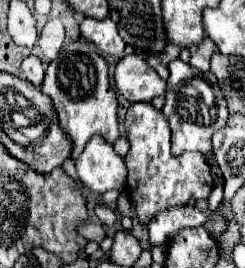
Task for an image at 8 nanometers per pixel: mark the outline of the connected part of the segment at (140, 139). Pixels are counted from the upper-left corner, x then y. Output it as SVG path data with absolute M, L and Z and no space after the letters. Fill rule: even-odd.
M135 102L127 110L125 132L131 142L131 150L125 156L125 164L129 170L127 176L127 192L133 200L135 214L143 224L165 208L185 206L191 198L201 200L207 198L213 190L213 176L207 164L207 158L201 152L185 152L181 156L171 154L171 130L169 122L161 110L153 108L151 102Z

